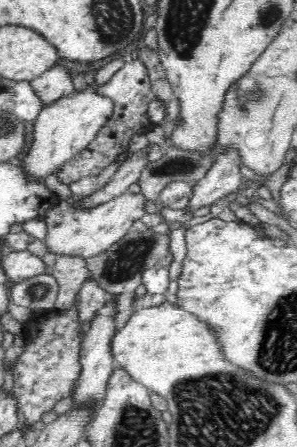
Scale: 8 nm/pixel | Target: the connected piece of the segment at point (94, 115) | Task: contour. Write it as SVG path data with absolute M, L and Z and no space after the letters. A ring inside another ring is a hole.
M92 86L83 91L75 90L71 95L61 97L51 105L41 108L33 120L29 143L19 157L21 161L19 167L24 179L33 183L44 181L46 177L53 175L66 161L93 140L111 110L112 103L97 95Z

